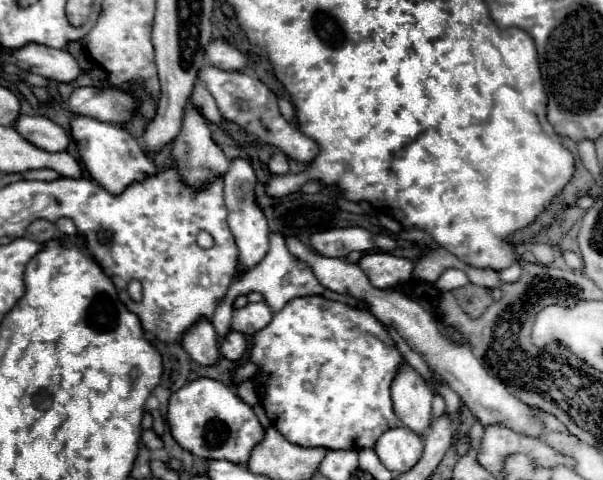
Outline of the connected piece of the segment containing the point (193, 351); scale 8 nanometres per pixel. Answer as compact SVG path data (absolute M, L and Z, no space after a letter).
M210 321L196 323L182 339L182 347L188 357L200 365L216 365L218 363L218 341L216 331Z

